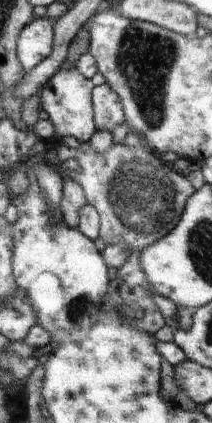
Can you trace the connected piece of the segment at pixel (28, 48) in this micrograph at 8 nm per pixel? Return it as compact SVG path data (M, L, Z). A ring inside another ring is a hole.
M49 17L36 18L22 32L19 56L25 70L32 71L53 56L57 43L57 28Z

